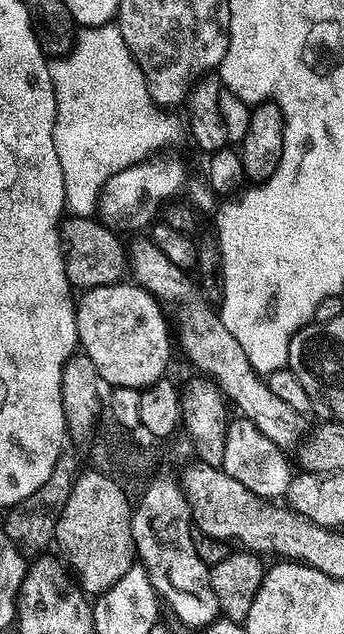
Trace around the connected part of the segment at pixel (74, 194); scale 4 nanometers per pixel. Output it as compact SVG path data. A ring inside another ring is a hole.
M114 23L84 27L71 51L52 59L50 66L55 83L55 145L65 178L65 208L72 216L94 217L99 206L99 191L105 182L109 182L113 174L147 160L147 148L155 151L155 144L163 147L163 140L155 140L155 112L159 108L147 104L151 97L150 92L143 92L147 80Z

